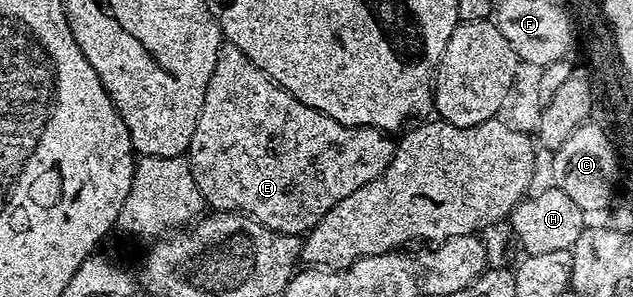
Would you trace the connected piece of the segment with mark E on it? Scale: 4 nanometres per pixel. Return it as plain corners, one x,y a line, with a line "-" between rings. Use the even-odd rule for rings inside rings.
223,42
220,53
216,53
216,69
212,69
212,81
208,81
208,93
204,93
204,109
200,109
200,117
196,121
196,133
192,133
188,158
192,177
196,177
196,185
200,189
207,208
216,211
243,211
244,214
252,216
253,219
260,221
265,227
276,233
302,237
322,220
324,213
328,213
332,205
340,205
340,201
356,193
360,185
368,185
368,181
380,177
380,173
384,173
384,169
388,169
392,161
395,144
395,140
387,132
375,127
340,125
340,121
332,121
332,117
324,117
324,113
304,105
304,101
296,101
292,93
276,85
259,67
252,65
252,61
248,61
248,57
244,57
244,53
236,49
236,45

